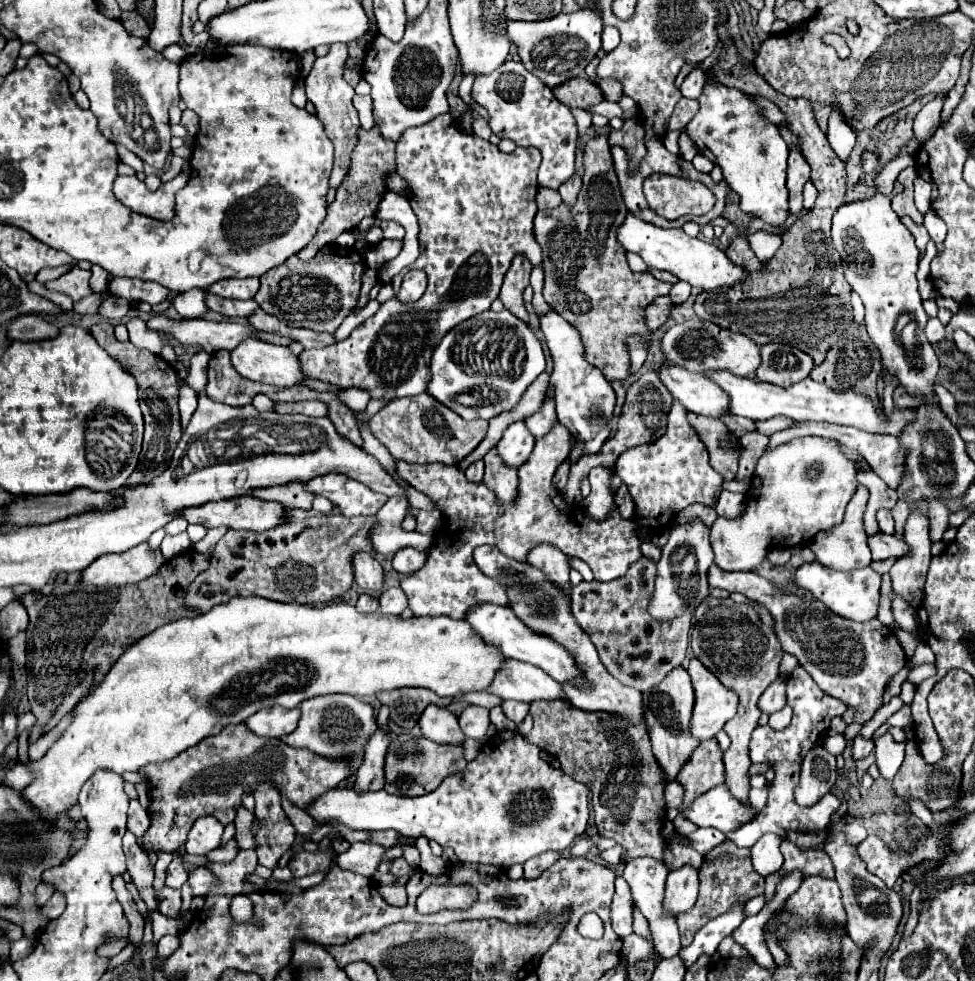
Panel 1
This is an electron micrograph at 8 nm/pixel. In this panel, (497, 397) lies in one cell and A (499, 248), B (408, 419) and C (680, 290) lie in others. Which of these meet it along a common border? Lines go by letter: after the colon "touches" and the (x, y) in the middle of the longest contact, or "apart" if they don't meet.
A: touches (440, 341)
B: touches (453, 410)
C: apart

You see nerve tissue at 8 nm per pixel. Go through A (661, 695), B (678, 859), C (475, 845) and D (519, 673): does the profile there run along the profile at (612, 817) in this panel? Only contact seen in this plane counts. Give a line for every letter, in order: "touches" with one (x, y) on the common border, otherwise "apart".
A: touches (655, 757)
B: touches (663, 850)
C: touches (576, 780)
D: touches (550, 700)

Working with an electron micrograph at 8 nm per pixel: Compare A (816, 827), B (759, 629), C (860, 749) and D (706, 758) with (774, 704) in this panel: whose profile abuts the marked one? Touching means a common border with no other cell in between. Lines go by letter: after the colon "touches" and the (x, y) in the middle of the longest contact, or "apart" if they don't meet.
A: touches (785, 690)
B: touches (763, 692)
C: apart
D: apart

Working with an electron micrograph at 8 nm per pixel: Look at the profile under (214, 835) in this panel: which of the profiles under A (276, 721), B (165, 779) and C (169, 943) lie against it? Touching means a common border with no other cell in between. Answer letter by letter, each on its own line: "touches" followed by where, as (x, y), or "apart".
A: apart
B: touches (200, 817)
C: apart

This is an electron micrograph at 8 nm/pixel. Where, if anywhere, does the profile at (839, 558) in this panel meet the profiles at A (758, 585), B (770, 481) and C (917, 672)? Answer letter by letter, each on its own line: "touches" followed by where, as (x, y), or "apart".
A: apart
B: touches (842, 519)
C: apart

